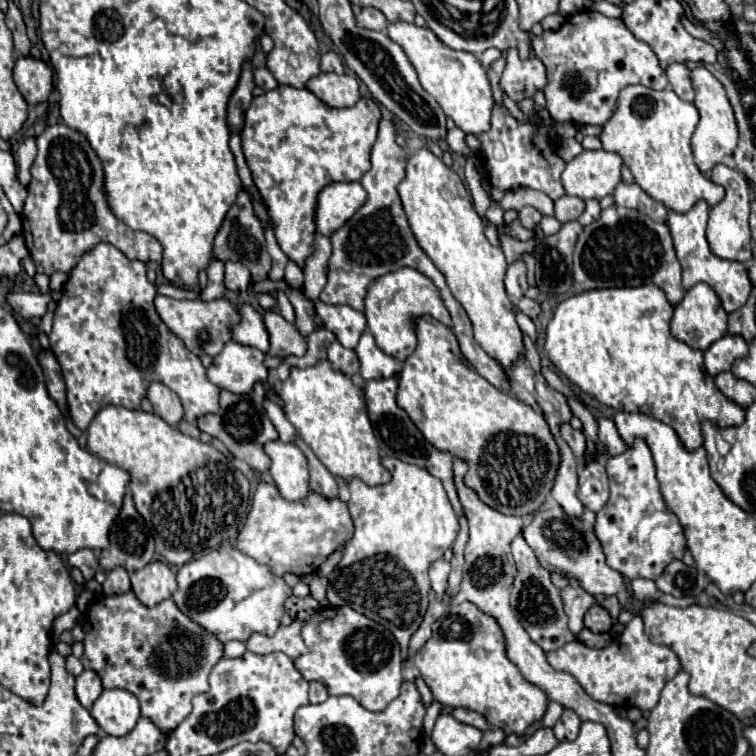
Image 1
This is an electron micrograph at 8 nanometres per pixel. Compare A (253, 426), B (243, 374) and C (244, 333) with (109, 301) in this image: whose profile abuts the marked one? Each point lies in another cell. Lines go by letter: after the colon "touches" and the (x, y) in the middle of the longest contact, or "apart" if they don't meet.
A: touches (213, 412)
B: touches (212, 381)
C: apart

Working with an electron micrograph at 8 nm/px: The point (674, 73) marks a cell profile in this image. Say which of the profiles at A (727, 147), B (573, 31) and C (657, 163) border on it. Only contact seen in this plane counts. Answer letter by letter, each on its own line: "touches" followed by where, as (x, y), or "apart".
A: touches (692, 85)
B: touches (666, 77)
C: touches (678, 95)

